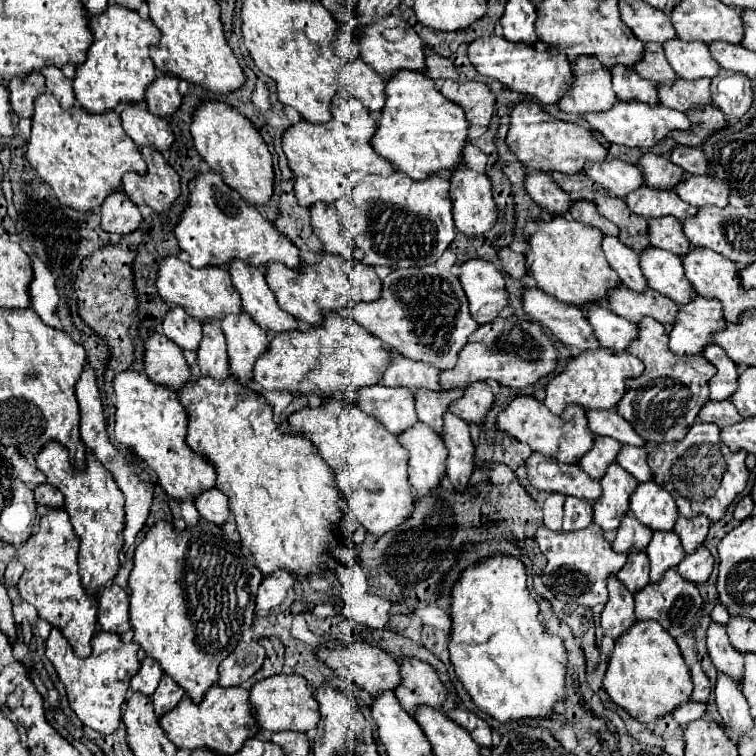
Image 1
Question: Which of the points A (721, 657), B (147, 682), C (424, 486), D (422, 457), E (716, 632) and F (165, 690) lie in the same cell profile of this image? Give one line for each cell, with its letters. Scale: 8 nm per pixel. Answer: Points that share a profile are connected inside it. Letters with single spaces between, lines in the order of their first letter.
A E
B
C D
F

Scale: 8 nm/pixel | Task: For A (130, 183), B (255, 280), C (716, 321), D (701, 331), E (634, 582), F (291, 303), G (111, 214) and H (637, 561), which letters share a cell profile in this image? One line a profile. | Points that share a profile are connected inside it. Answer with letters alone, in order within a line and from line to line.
A
B
C D
E H
F
G

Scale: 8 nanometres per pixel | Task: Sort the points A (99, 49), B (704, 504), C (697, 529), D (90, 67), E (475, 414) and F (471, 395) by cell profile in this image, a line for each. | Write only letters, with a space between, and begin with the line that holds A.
A D
B
C
E F

